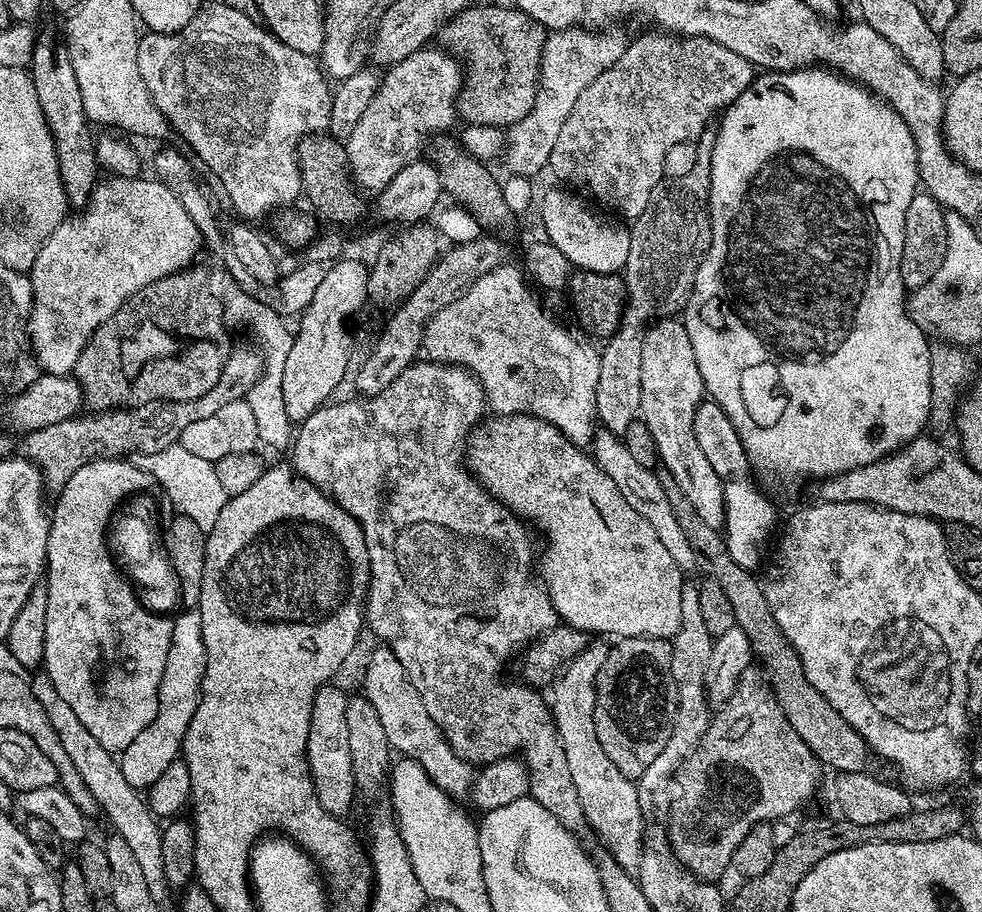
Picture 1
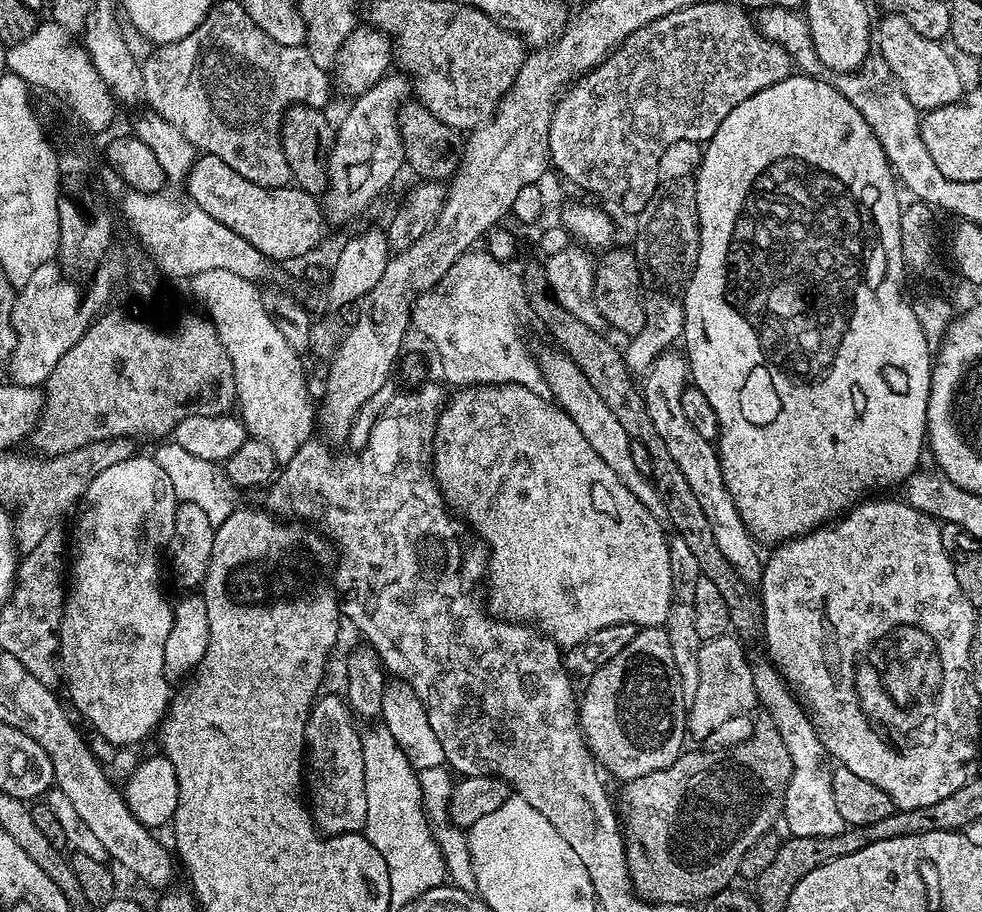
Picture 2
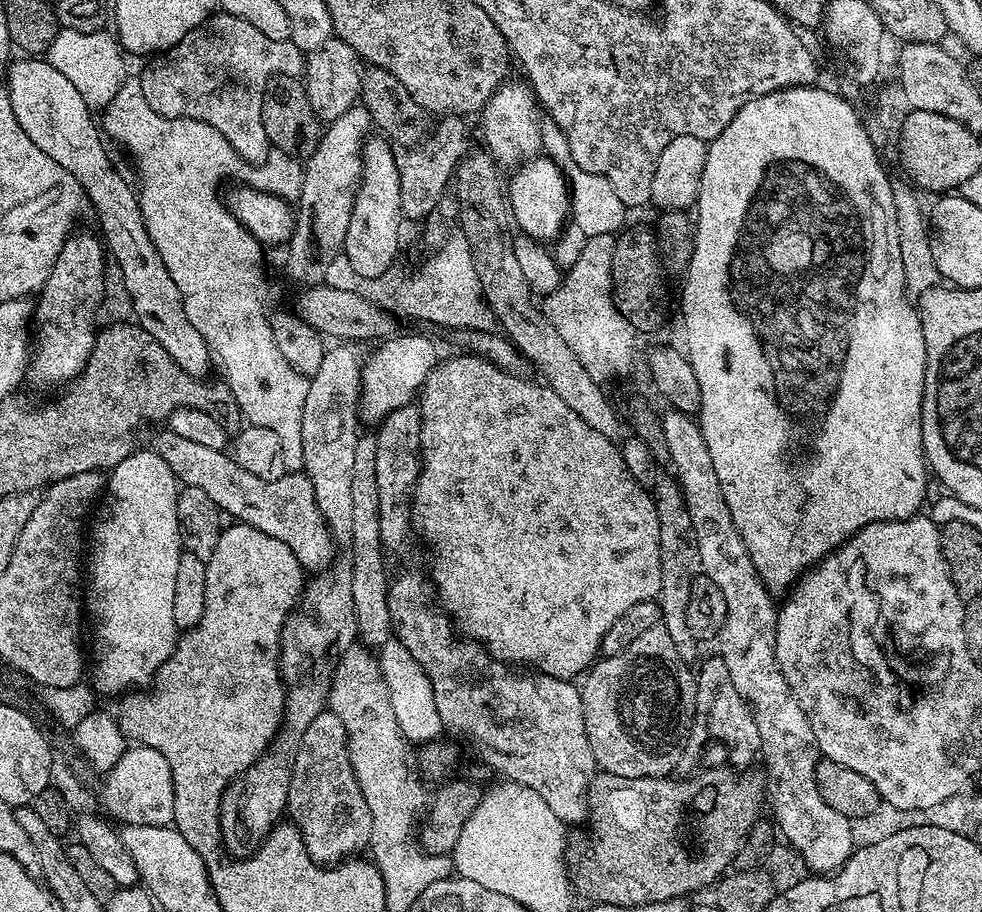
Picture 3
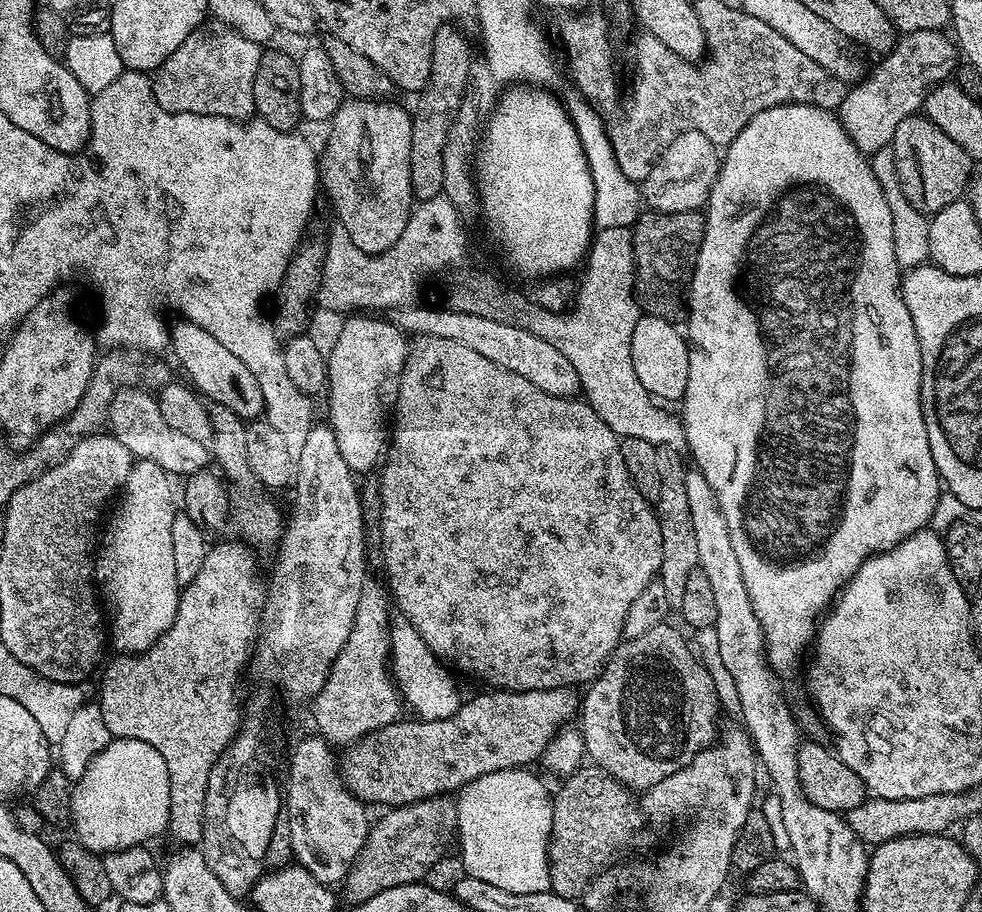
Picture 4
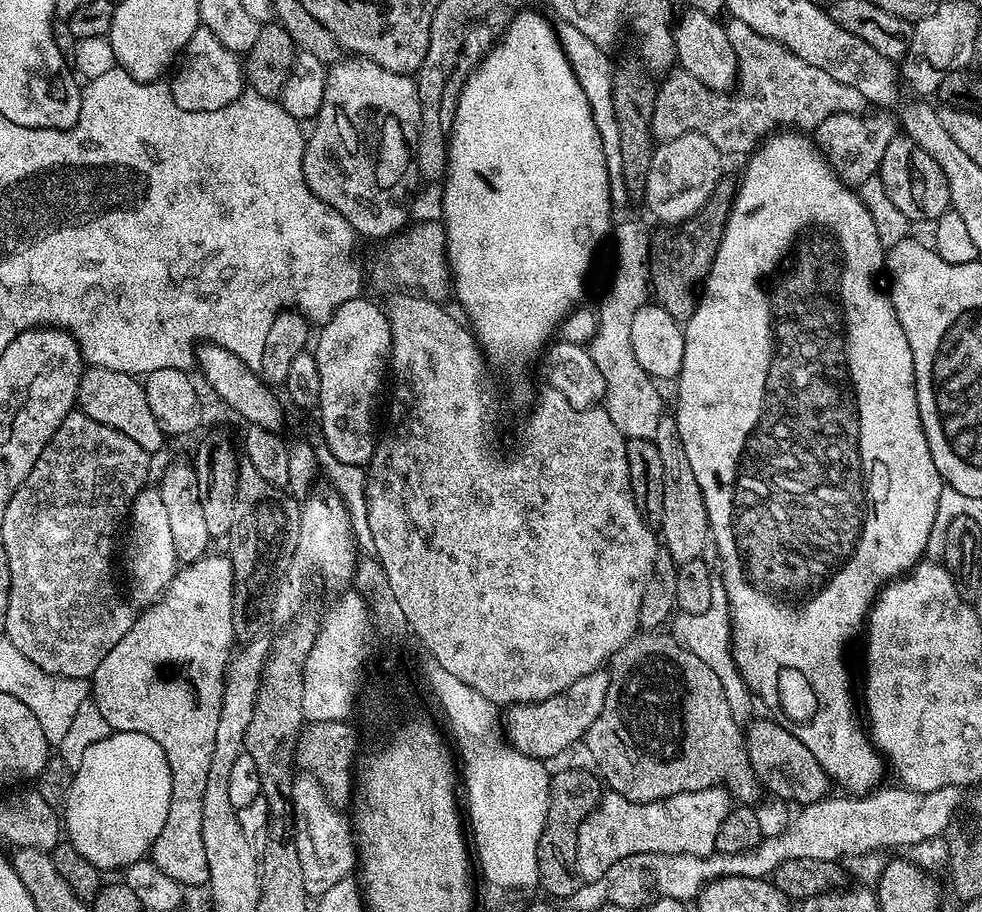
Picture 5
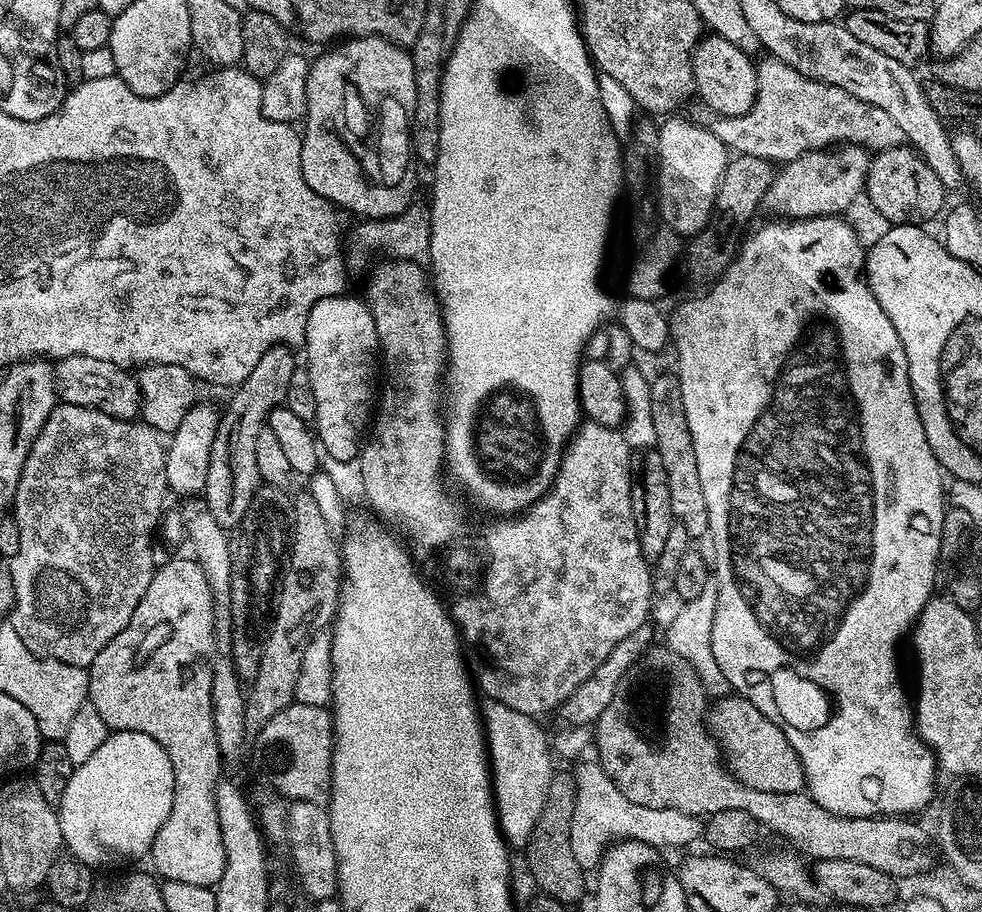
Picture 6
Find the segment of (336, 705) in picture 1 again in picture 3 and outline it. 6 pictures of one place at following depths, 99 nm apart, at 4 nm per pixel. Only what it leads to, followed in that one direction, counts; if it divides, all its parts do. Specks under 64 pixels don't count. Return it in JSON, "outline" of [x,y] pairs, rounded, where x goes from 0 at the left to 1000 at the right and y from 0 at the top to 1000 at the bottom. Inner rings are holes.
{"outline":[[[336,779],[328,780],[324,783],[324,787],[320,787],[320,792],[316,792],[316,796],[312,796],[312,805],[308,805],[303,814],[303,822],[297,830],[296,839],[297,852],[291,890],[296,902],[300,904],[305,912],[318,946],[341,950],[348,943],[362,940],[366,935],[363,933],[370,925],[372,929],[379,920],[379,898],[377,884],[373,884],[373,875],[369,875],[369,866],[365,862],[360,840],[356,840],[354,806],[344,783]]]}

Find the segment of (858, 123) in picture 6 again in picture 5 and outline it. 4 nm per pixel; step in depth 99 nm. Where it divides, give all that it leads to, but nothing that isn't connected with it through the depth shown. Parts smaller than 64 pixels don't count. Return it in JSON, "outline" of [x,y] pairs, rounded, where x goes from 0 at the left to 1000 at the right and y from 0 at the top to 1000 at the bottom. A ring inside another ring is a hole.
{"outline":[[[742,21],[739,30],[749,65],[747,99],[729,101],[711,90],[698,75],[685,73],[673,87],[677,88],[671,89],[668,99],[664,148],[669,155],[685,154],[697,145],[715,145],[735,169],[742,167],[757,172],[791,138],[802,143],[830,143],[845,125],[876,125],[885,117],[884,110],[878,107],[870,94],[862,94],[862,90],[845,86],[841,77],[817,68],[817,64],[800,50],[772,37],[772,33],[764,33],[760,24]]]}

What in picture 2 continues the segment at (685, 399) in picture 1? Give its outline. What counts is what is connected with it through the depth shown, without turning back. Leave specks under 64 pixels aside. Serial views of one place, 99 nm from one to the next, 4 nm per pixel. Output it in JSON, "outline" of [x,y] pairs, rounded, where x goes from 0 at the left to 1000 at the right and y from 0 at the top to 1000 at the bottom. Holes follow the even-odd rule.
{"outline":[[[677,384],[669,390],[655,413],[656,444],[658,450],[662,450],[662,459],[666,462],[666,468],[670,470],[674,485],[678,485],[678,490],[686,501],[686,507],[690,507],[690,515],[699,520],[699,529],[703,529],[703,537],[707,537],[707,543],[711,546],[727,581],[731,603],[735,603],[743,621],[752,625],[752,629],[759,638],[767,643],[773,641],[774,632],[778,628],[776,609],[774,610],[773,605],[775,602],[771,593],[767,592],[765,586],[762,584],[762,579],[752,564],[752,555],[747,555],[747,546],[739,537],[730,492],[726,484],[715,480],[715,476],[711,476],[711,471],[703,467],[699,454],[695,454],[695,432],[702,421],[700,389],[692,384]]]}

